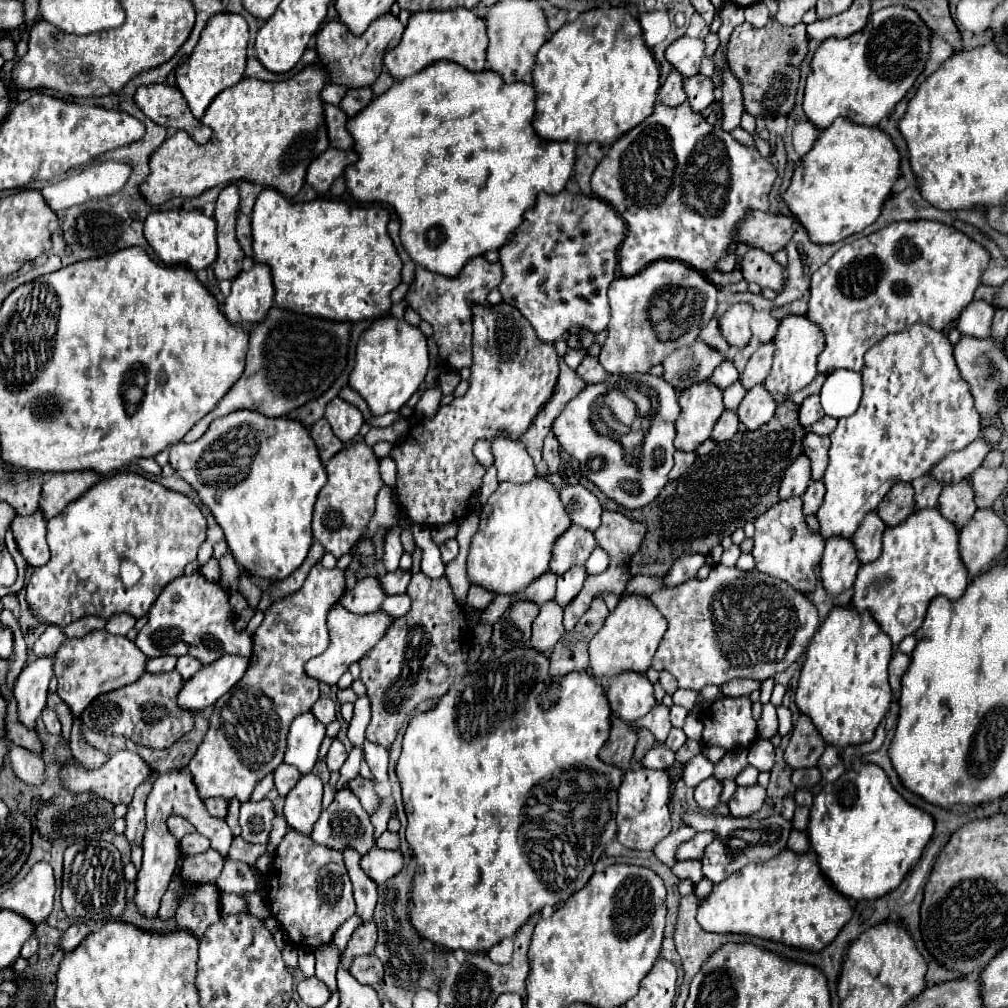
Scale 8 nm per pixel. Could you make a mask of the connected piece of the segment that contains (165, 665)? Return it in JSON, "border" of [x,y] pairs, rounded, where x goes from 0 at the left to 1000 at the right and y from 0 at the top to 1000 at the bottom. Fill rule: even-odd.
{"border":[[[162,650],[162,652],[148,654],[144,664],[146,664],[148,668],[168,668],[168,666],[174,664],[174,658],[176,658],[176,652],[172,652],[172,650]]]}

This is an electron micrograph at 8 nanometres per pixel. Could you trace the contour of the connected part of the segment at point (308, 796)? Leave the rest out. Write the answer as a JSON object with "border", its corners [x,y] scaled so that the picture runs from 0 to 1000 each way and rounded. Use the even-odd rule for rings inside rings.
{"border":[[[299,769],[295,779],[283,791],[283,813],[289,822],[307,828],[318,809],[320,777],[314,769]]]}

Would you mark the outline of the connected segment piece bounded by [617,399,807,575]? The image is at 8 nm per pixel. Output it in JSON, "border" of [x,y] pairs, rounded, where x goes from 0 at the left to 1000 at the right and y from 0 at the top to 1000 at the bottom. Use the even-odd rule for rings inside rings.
{"border":[[[775,398],[771,402],[771,408],[767,416],[751,426],[751,428],[733,428],[723,438],[711,439],[711,443],[697,453],[691,453],[688,463],[674,475],[664,477],[658,487],[654,489],[652,497],[646,501],[640,501],[636,505],[620,505],[612,503],[614,509],[628,517],[636,517],[642,521],[642,531],[624,557],[624,564],[628,570],[660,570],[666,559],[678,551],[678,549],[695,549],[703,551],[703,547],[715,539],[717,533],[727,531],[729,525],[737,523],[741,517],[749,517],[755,509],[759,509],[765,501],[773,497],[773,481],[779,465],[787,459],[791,451],[797,449],[799,441],[795,441],[795,436],[799,434],[799,424],[793,420],[793,404],[787,398]]]}

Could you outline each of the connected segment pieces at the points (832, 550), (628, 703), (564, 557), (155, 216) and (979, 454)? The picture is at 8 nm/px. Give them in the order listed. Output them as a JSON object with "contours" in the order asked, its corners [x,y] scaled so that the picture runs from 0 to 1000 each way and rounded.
{"contours":[[[[824,533],[818,537],[818,549],[814,555],[814,576],[820,588],[832,590],[848,578],[848,570],[854,559],[850,545],[840,533]]],[[[616,668],[602,674],[608,709],[626,716],[640,710],[650,699],[648,678],[638,668]]],[[[566,521],[549,541],[549,555],[547,555],[549,568],[559,570],[568,561],[580,561],[590,543],[592,537],[588,527],[576,525],[574,521]]],[[[199,207],[150,209],[144,217],[144,237],[164,263],[186,263],[189,269],[205,267],[215,257],[215,221]]],[[[971,434],[957,445],[941,449],[936,457],[932,457],[932,461],[924,469],[936,481],[949,479],[953,475],[959,475],[969,463],[973,463],[973,459],[981,447],[983,447],[983,441]]]]}

